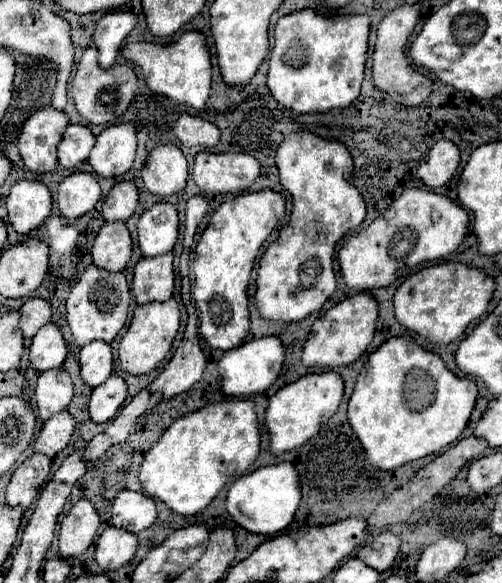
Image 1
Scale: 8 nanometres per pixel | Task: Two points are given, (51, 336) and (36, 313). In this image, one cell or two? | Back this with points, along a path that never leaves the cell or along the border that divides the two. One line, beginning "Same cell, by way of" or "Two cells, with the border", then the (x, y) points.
Two cells, with the border (29, 341), (32, 338), (34, 338), (34, 336), (38, 333), (38, 330), (42, 328), (44, 324), (48, 324), (48, 322), (51, 321)

